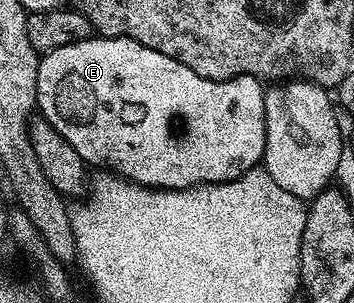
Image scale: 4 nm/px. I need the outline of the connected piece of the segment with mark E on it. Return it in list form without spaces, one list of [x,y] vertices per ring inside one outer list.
[[[93,36],[66,44],[66,48],[54,48],[54,52],[40,58],[38,68],[38,84],[36,85],[36,100],[39,113],[53,126],[58,133],[82,156],[89,167],[107,168],[111,173],[136,182],[139,186],[151,186],[157,190],[185,190],[191,186],[209,186],[211,182],[229,182],[241,176],[248,170],[257,169],[261,165],[266,144],[266,124],[264,123],[264,95],[266,93],[261,79],[242,76],[227,78],[225,82],[215,82],[213,78],[198,76],[186,64],[174,60],[170,56],[162,56],[162,52],[154,52],[154,48],[146,48],[129,38],[102,38]]]

